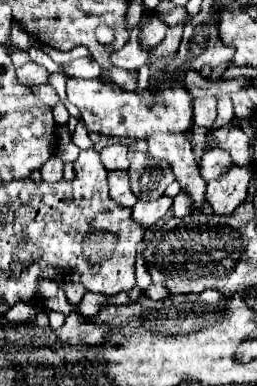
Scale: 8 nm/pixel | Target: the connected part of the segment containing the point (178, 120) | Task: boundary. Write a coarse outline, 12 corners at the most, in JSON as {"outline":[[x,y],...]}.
{"outline":[[67,80],[89,132],[145,140],[183,192],[201,184],[185,138],[191,96],[165,90],[153,106],[99,80]]}

